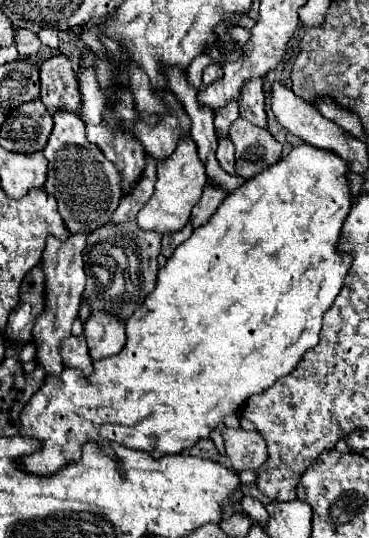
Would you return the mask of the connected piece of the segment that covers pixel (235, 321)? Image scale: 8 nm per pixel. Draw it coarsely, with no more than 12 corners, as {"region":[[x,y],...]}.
{"region":[[348,164],[226,196],[126,344],[20,412],[52,476],[180,454],[320,342]]}

